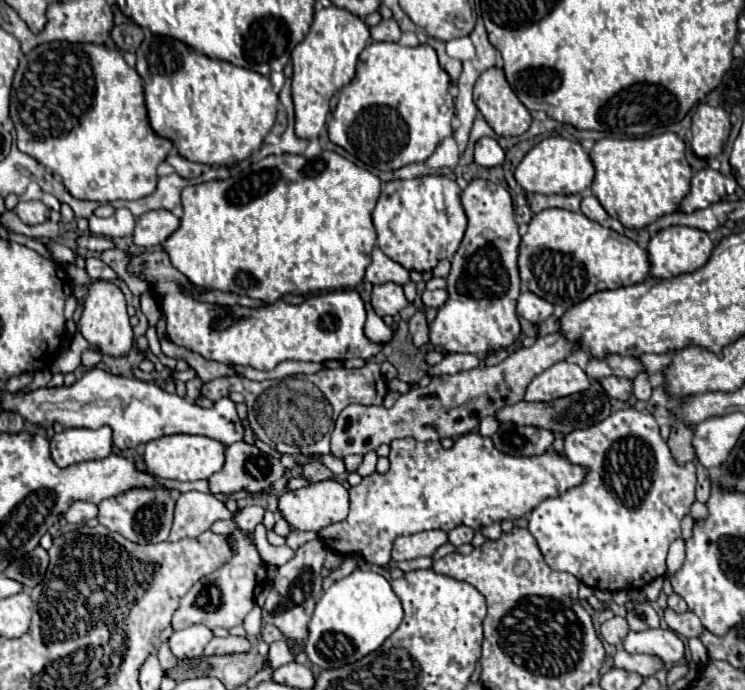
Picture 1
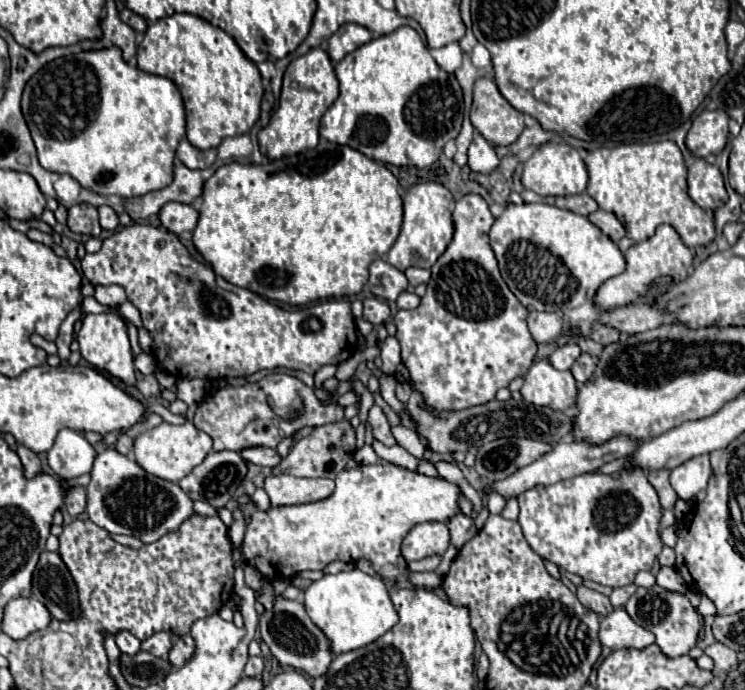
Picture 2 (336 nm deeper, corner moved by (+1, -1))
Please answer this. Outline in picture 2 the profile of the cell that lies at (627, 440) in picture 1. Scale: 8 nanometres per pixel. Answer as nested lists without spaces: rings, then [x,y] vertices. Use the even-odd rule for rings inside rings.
[[[624,469],[616,475],[584,473],[550,487],[526,491],[518,497],[518,503],[518,523],[528,545],[542,559],[582,579],[624,587],[634,581],[636,571],[650,571],[660,555],[658,523],[662,509],[658,507],[658,493],[640,469]]]

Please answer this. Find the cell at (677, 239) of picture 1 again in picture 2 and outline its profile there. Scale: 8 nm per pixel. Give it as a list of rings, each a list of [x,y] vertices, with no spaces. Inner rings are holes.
[[[660,225],[648,241],[642,241],[642,243],[636,243],[634,247],[630,247],[624,253],[624,257],[626,257],[624,273],[620,273],[612,279],[606,279],[594,295],[594,305],[600,313],[612,311],[616,307],[624,307],[624,305],[632,303],[634,299],[644,297],[650,289],[654,289],[654,281],[660,277],[672,277],[674,281],[686,279],[692,269],[694,251],[682,243],[678,233],[670,225]]]

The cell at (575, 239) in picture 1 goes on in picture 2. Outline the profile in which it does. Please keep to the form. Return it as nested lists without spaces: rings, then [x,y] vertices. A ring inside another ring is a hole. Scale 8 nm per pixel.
[[[508,203],[504,213],[496,217],[490,229],[490,247],[496,255],[500,275],[528,311],[570,311],[584,301],[592,301],[596,289],[610,277],[620,275],[626,267],[624,255],[596,225],[586,217],[568,209],[558,209],[546,203]]]

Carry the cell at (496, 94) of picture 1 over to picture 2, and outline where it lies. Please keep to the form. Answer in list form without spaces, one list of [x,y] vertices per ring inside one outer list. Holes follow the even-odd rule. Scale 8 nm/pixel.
[[[482,77],[474,85],[470,121],[474,129],[492,145],[510,145],[524,129],[524,115],[500,95],[490,77]]]

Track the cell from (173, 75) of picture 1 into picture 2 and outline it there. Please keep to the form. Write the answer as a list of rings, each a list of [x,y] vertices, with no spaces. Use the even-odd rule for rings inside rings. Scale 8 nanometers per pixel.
[[[174,13],[148,25],[138,45],[138,69],[170,77],[184,99],[186,135],[198,149],[218,147],[222,139],[248,133],[260,115],[262,81],[256,65],[222,29],[188,13]]]

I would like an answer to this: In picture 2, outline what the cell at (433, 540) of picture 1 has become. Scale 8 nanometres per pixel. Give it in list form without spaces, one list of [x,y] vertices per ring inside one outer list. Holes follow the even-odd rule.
[[[428,521],[416,525],[402,543],[402,555],[406,561],[418,561],[430,555],[444,555],[450,545],[450,531],[446,523]]]

